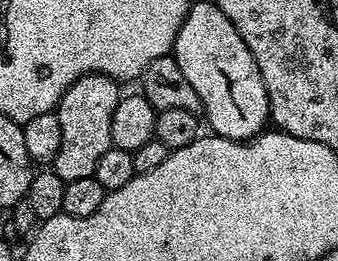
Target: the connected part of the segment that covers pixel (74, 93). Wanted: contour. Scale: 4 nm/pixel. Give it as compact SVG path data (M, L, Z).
M90 73L78 77L60 99L57 112L61 123L61 148L55 156L53 172L62 181L93 177L101 155L112 149L113 111L117 111L117 103L121 96L119 89L120 82L112 77Z

